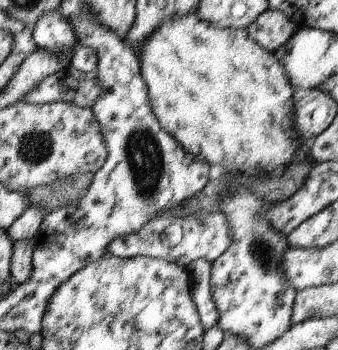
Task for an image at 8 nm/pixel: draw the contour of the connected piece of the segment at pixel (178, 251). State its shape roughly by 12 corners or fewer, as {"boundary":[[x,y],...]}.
{"boundary":[[223,212],[159,215],[109,242],[107,255],[215,262],[231,236]]}

